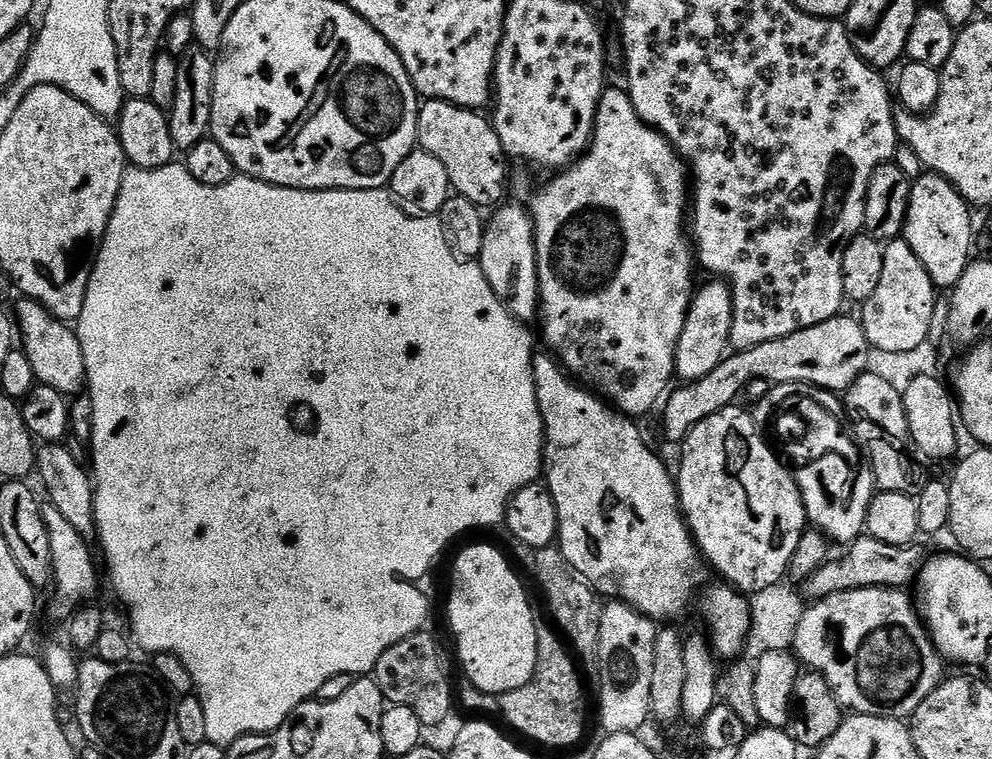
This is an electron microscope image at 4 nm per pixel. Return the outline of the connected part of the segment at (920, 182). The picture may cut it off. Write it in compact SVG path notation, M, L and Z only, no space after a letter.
M925 171L917 180L912 181L912 189L910 190L910 202L908 203L908 213L906 214L906 222L902 239L908 243L910 250L914 250L914 254L918 254L918 262L922 262L922 266L926 266L926 274L930 274L933 284L940 290L951 290L958 282L958 278L962 278L962 274L966 270L966 266L974 256L974 228L972 232L972 212L973 209L960 196L960 191L951 184L946 178L937 176L935 172Z

